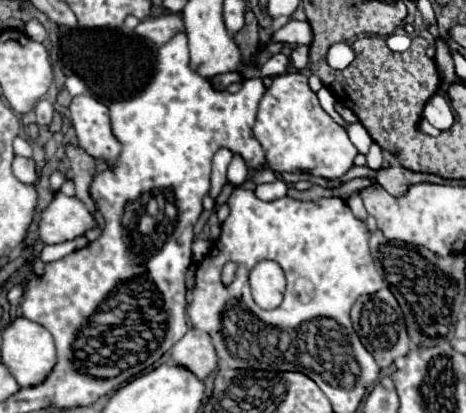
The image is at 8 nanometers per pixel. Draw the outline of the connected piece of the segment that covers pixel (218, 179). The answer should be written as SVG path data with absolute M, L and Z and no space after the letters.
M219 149L212 159L212 188L210 188L210 196L218 198L222 186L227 184L227 169L232 161L233 153L226 149Z

